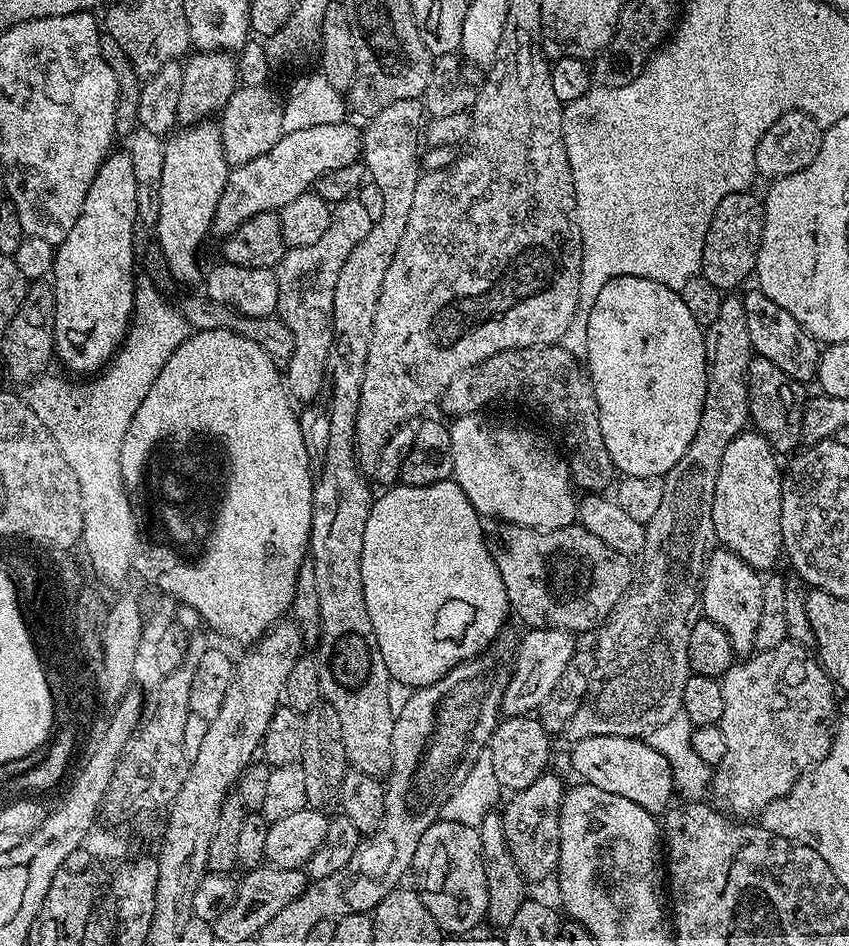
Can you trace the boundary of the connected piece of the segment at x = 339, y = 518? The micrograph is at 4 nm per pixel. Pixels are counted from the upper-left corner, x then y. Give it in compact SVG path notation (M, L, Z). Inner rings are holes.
M403 100L402 102L394 102L390 106L386 106L386 110L378 110L375 112L367 121L368 129L366 127L363 129L362 164L366 169L367 179L374 186L378 186L379 192L382 193L382 214L372 222L370 234L366 234L366 238L362 238L362 242L358 242L358 246L354 246L354 250L350 250L350 258L346 258L346 263L342 265L342 270L338 273L338 283L334 285L334 306L332 307L332 345L328 351L328 361L326 362L326 372L324 374L326 394L321 395L318 402L305 407L308 409L306 409L305 412L301 411L298 416L300 429L302 430L304 441L308 447L308 455L314 461L315 467L318 469L315 473L314 483L312 485L312 529L310 530L310 538L308 539L308 551L310 553L310 559L314 564L315 584L318 585L318 599L321 610L321 636L318 645L320 656L318 655L318 659L316 660L318 678L320 679L320 695L327 703L334 706L334 710L338 710L338 718L342 725L342 746L346 746L349 765L357 772L365 772L366 774L370 774L377 778L387 777L388 771L392 768L394 717L390 712L388 699L390 677L386 670L386 662L382 658L382 650L378 650L378 638L374 634L374 626L370 622L370 614L366 610L366 598L364 597L364 587L362 586L362 534L366 534L366 518L372 509L374 492L371 492L371 490L368 489L368 480L364 477L367 475L362 471L356 459L356 415L358 414L360 387L362 386L362 378L364 377L364 371L366 370L366 354L370 350L370 338L372 337L372 331L374 330L374 310L378 310L378 294L382 294L382 281L386 278L386 270L390 270L390 262L394 258L394 254L398 254L398 246L402 242L402 234L406 234L406 222L410 222L410 206L414 202L414 186L418 186L418 182L422 175L419 163L420 153L422 151L422 125L425 123L425 120L426 112L422 107L420 100Z

